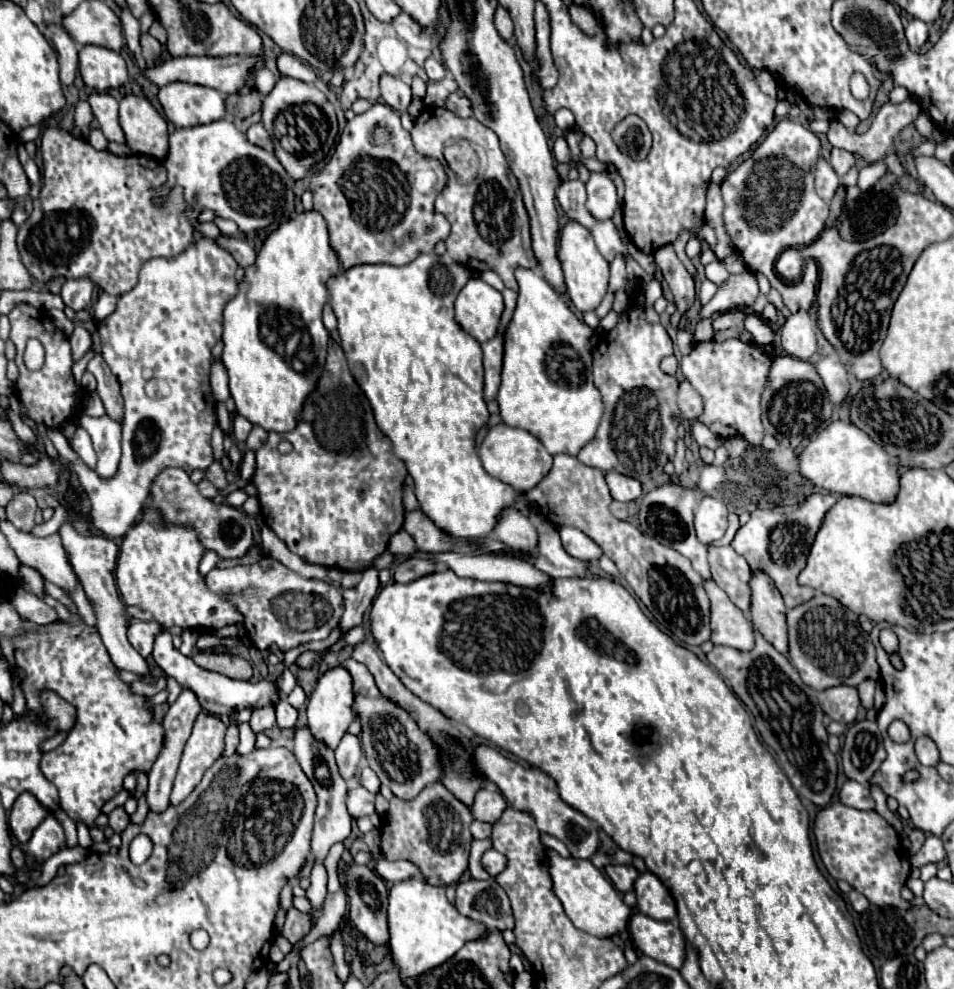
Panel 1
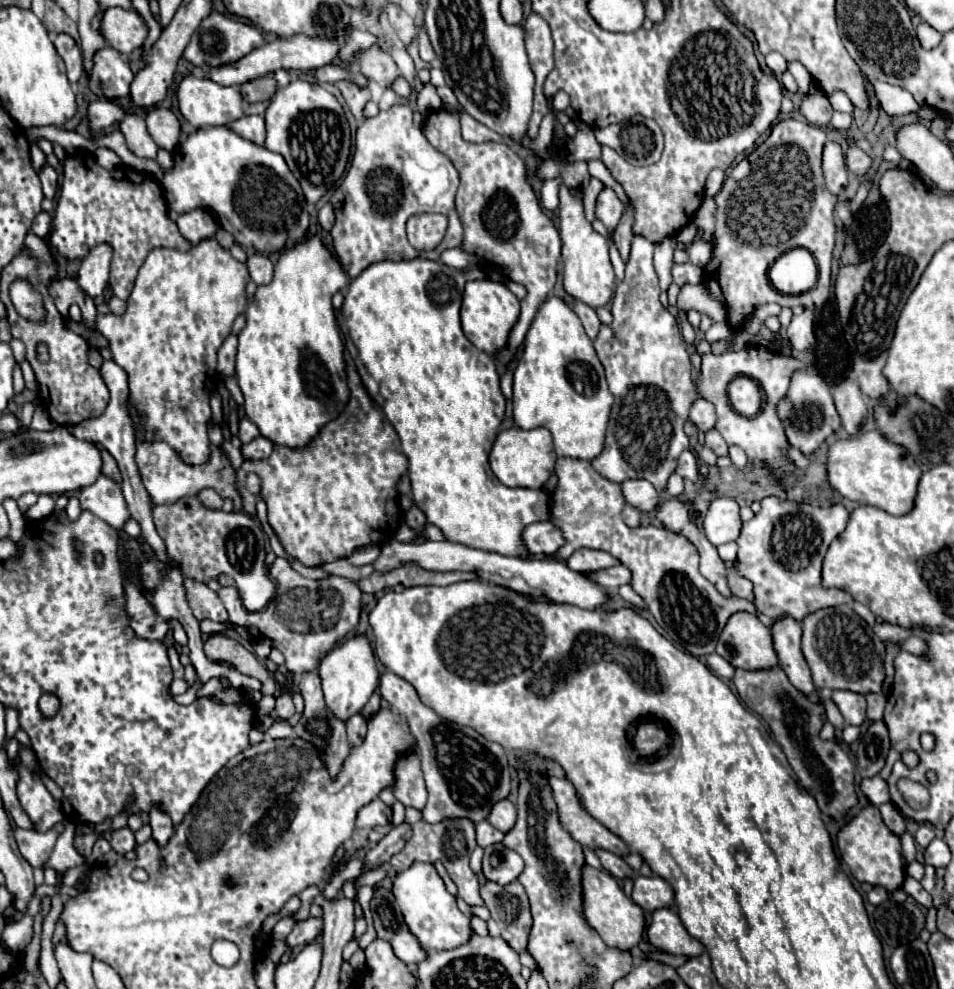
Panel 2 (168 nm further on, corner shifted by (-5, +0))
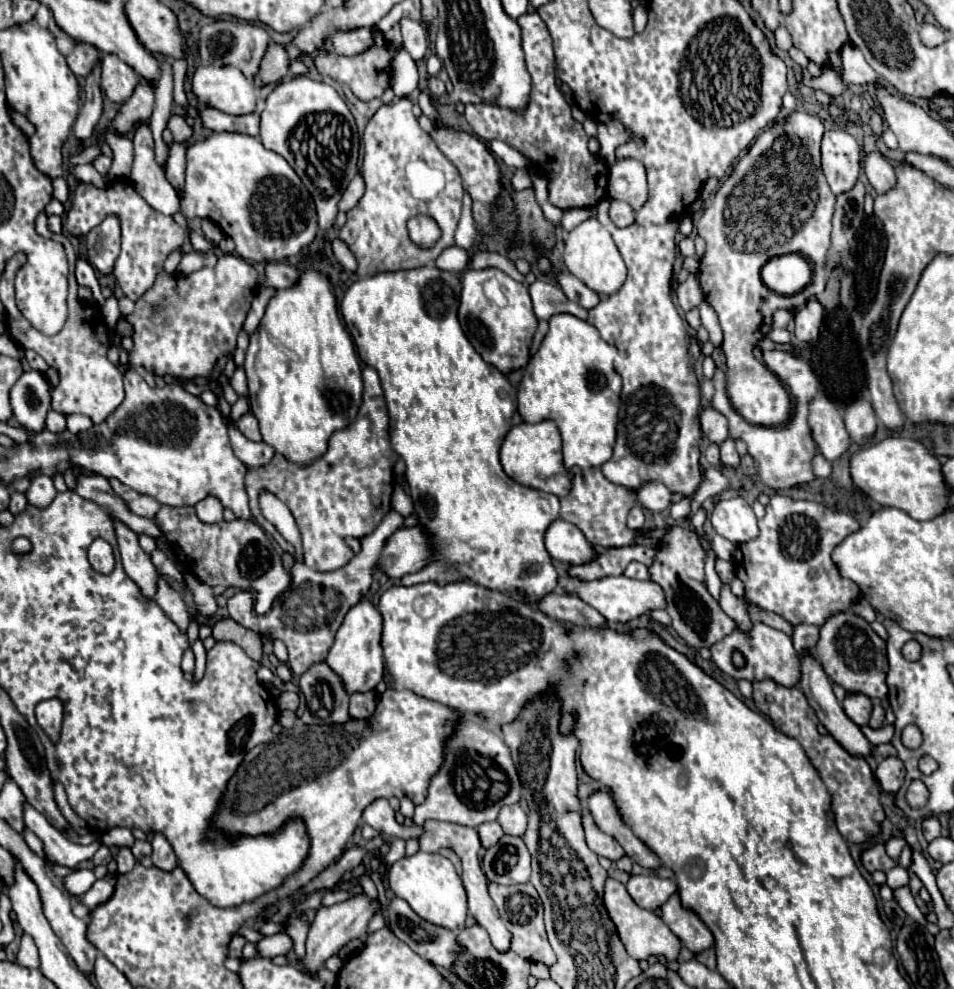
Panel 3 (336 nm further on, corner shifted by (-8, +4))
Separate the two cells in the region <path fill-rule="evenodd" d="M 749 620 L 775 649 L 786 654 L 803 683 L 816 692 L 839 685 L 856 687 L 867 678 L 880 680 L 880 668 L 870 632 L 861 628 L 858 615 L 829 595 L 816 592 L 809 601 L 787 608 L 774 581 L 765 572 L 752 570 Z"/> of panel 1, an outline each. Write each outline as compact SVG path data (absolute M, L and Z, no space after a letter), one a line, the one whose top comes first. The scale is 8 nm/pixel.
M752 570L749 620L780 653L788 652L787 606L774 581L765 572Z
M816 592L809 601L786 612L788 657L803 683L816 692L839 685L856 687L867 678L880 680L880 668L870 632L861 628L858 615L829 595Z

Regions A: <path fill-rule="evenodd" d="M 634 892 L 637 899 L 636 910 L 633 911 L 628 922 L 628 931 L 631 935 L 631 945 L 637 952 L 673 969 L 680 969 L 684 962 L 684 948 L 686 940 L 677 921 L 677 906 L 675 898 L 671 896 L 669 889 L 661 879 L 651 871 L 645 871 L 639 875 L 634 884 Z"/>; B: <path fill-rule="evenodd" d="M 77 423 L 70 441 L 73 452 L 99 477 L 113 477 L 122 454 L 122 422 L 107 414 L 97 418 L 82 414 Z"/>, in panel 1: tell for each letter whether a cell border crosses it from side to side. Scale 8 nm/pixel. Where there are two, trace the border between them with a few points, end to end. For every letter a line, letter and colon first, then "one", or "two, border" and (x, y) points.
A: two, border (635, 910), (641, 911), (657, 920), (674, 922)
B: two, border (78, 426), (91, 439), (92, 447), (97, 457), (94, 470)

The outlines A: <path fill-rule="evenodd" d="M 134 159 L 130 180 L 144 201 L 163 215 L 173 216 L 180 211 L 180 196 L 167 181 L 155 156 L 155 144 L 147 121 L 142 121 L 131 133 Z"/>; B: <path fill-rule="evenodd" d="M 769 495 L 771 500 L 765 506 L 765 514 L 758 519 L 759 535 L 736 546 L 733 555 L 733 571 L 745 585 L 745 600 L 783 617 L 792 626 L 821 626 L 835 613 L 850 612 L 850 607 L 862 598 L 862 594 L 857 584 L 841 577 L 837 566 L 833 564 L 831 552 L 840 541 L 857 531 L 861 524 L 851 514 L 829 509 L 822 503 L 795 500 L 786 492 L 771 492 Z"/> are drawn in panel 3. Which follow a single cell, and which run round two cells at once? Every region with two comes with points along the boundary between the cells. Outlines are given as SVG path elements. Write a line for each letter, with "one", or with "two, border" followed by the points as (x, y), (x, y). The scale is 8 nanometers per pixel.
A: one
B: one

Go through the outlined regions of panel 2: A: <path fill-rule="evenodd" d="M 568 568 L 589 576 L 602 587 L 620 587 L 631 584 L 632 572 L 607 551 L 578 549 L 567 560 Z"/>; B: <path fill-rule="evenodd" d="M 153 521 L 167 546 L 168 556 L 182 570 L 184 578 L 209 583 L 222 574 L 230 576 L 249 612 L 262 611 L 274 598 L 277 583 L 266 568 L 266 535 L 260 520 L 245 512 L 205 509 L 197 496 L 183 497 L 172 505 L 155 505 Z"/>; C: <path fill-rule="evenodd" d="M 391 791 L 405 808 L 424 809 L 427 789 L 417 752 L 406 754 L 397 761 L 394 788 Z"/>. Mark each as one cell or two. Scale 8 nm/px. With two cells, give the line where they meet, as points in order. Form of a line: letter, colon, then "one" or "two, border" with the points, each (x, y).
A: two, border (620, 564), (601, 568), (589, 576)
B: one
C: one

